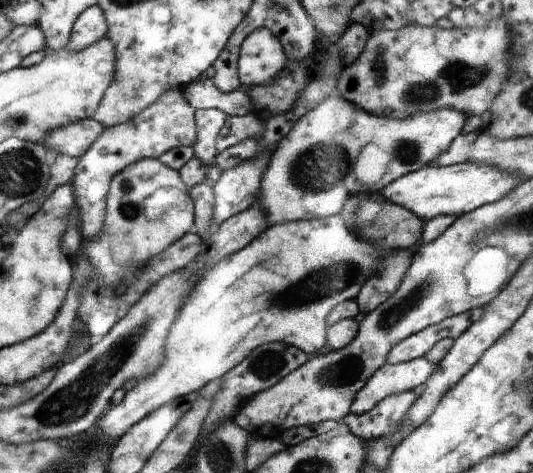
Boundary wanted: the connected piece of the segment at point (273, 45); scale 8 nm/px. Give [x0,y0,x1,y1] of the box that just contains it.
[239,28,287,87]

